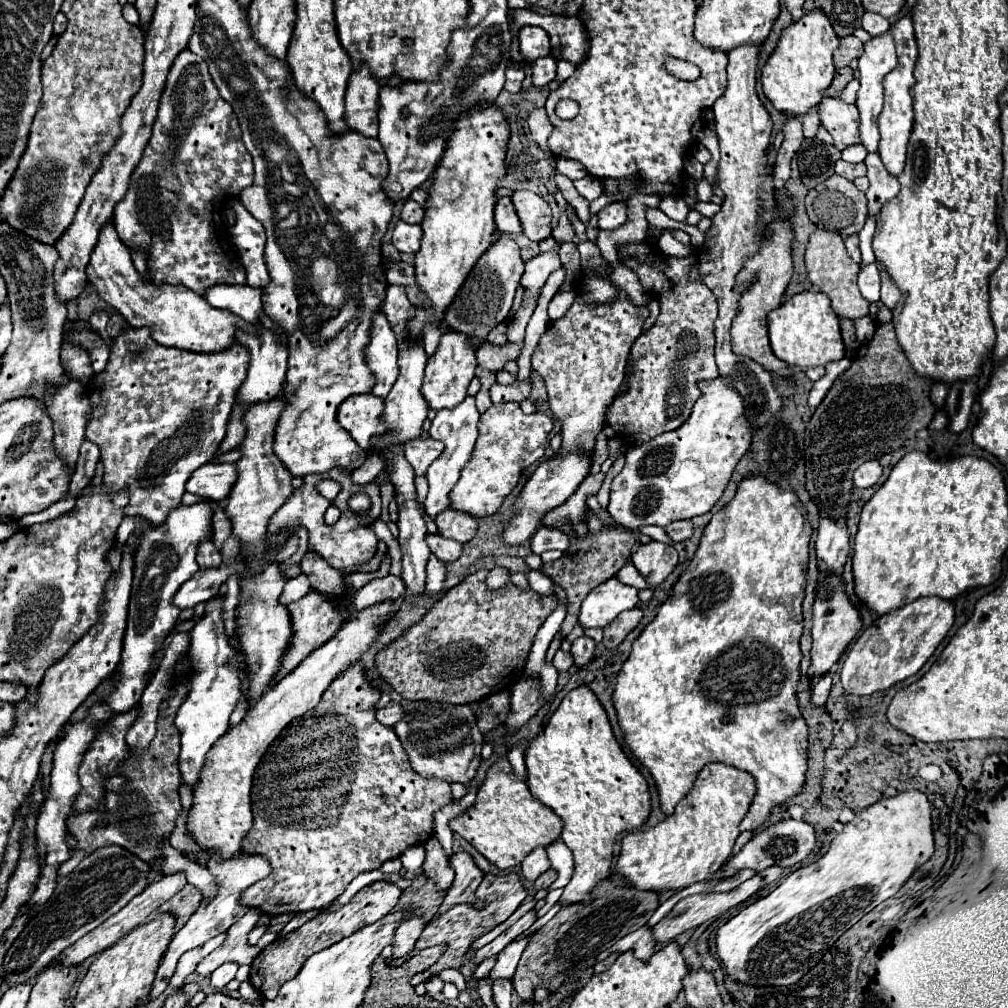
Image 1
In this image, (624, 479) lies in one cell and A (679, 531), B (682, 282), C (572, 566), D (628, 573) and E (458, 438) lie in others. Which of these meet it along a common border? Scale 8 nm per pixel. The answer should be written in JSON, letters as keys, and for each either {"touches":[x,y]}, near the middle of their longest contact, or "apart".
{"A":{"touches":[677,520]},"B":{"touches":[686,418]},"C":{"touches":[626,527]},"D":"apart","E":"apart"}

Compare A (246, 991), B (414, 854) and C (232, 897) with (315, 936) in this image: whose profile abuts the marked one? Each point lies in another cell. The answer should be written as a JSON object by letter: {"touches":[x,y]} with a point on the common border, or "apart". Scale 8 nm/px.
{"A":{"touches":[255,988]},"B":"apart","C":"apart"}

